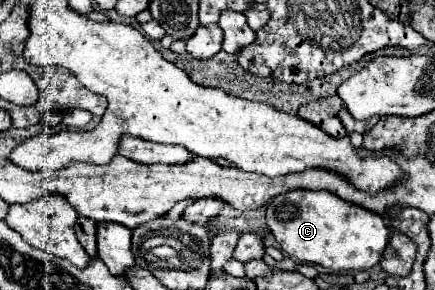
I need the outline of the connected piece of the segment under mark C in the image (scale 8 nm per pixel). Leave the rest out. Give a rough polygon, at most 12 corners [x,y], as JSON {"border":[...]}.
{"border":[[325,190],[267,204],[289,258],[331,272],[377,266],[383,216]]}

